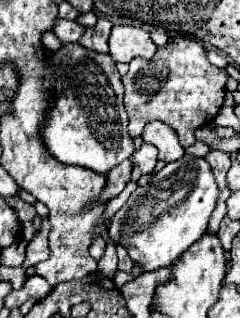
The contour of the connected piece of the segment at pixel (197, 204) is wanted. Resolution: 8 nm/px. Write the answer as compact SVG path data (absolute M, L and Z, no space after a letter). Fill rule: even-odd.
M183 155L181 159L167 163L161 171L157 171L155 177L147 185L139 185L131 193L127 203L111 217L111 221L109 221L109 237L113 239L113 243L123 245L127 249L129 257L133 259L133 263L137 263L141 267L141 273L149 273L149 271L167 267L173 261L177 261L207 231L207 223L209 223L211 211L215 209L215 203L217 203L217 193L219 193L219 189L217 189L217 183L215 183L215 177L213 177L213 171L211 171L209 163L203 161L201 157ZM137 207L139 209L149 209L149 213L145 213L145 217L137 217ZM139 219L145 225L137 227Z

